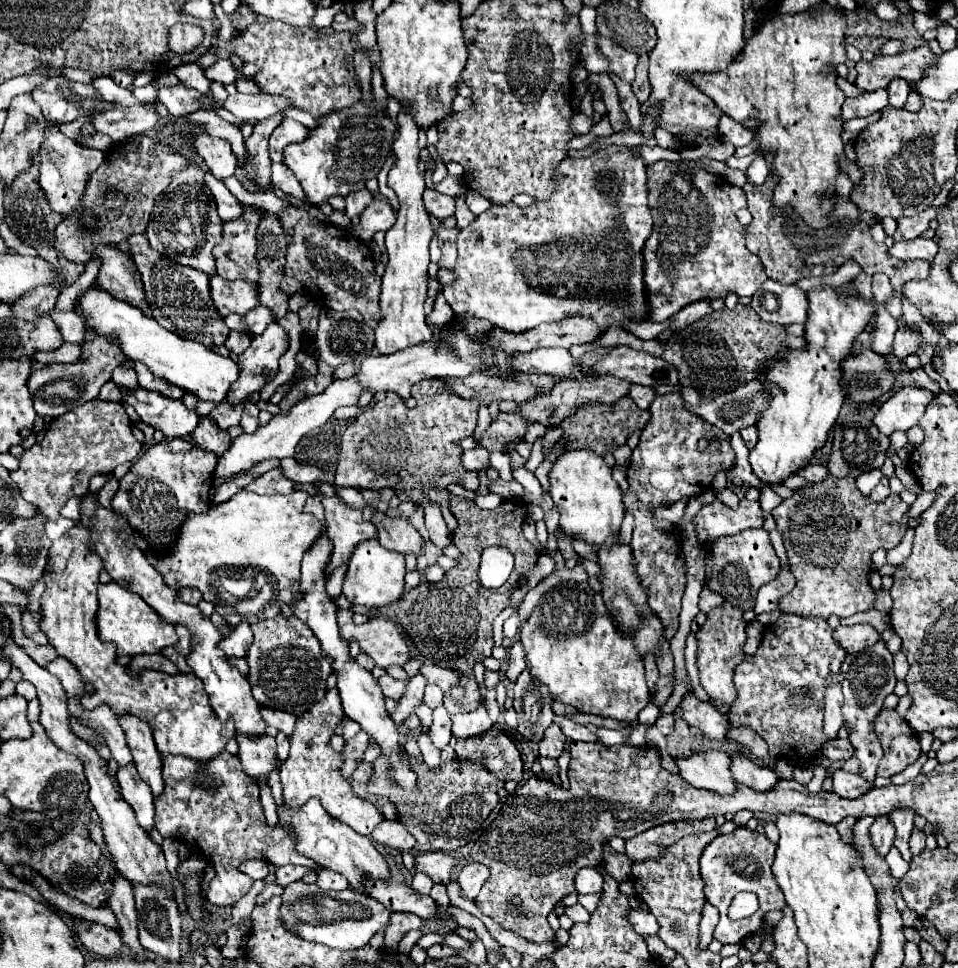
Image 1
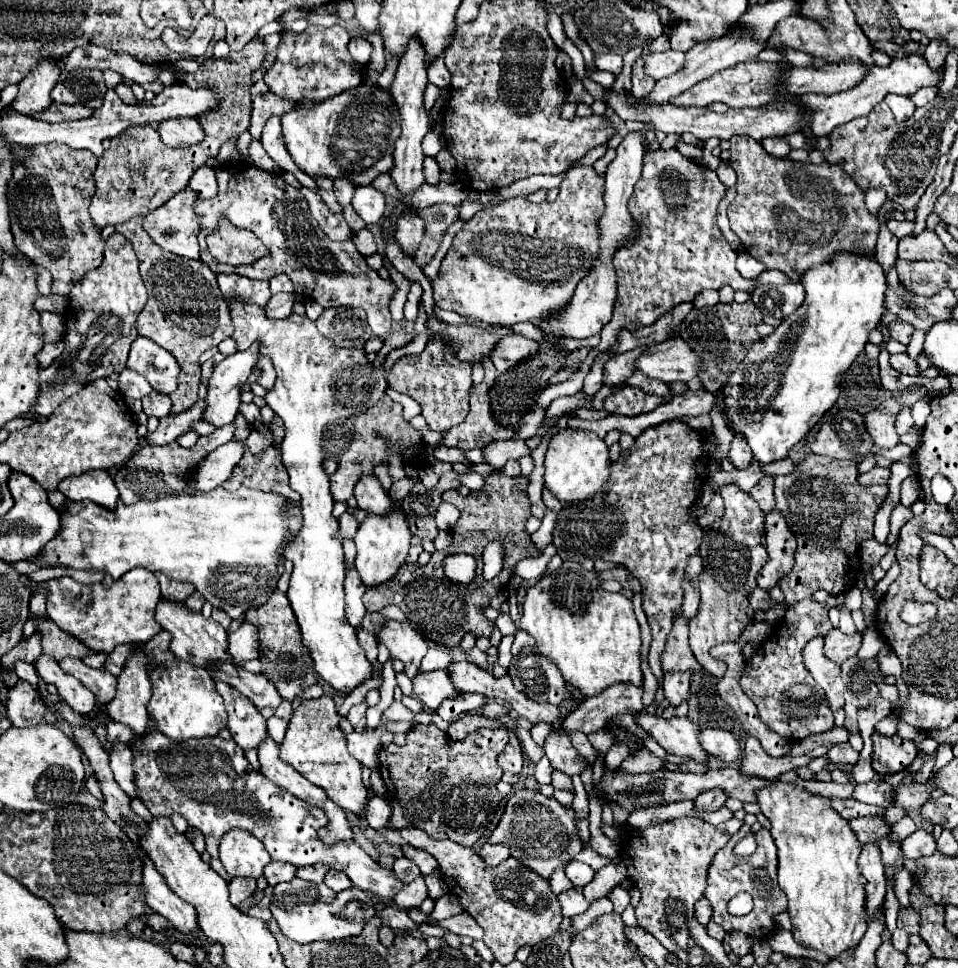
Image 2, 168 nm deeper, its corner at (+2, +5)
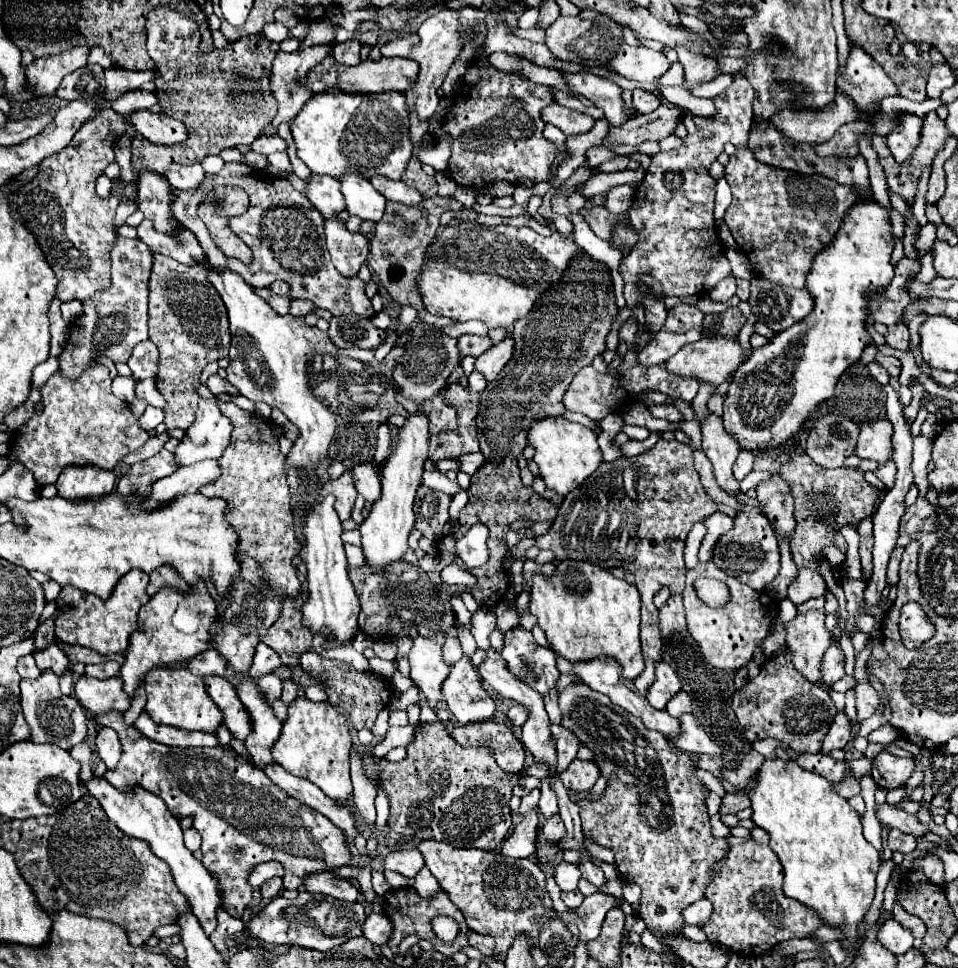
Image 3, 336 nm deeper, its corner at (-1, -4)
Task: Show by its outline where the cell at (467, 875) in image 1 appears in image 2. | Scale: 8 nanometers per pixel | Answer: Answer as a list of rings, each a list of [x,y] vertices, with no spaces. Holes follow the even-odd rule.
[[[485,843],[479,851],[479,855],[483,857],[483,861],[489,865],[489,867],[495,867],[499,865],[501,861],[505,861],[509,857],[509,847],[503,845],[503,843]]]

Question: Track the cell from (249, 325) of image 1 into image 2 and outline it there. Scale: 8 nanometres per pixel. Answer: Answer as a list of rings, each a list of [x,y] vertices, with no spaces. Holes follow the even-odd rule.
[[[277,293],[271,297],[269,305],[265,307],[265,313],[269,319],[279,319],[279,317],[289,317],[291,309],[295,303],[295,295],[293,293]]]

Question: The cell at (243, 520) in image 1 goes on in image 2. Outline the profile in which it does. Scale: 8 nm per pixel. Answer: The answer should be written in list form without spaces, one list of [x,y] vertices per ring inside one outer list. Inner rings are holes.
[[[217,487],[213,491],[173,493],[173,497],[137,501],[133,505],[123,505],[119,501],[117,509],[101,509],[101,505],[93,505],[93,501],[67,499],[65,509],[59,513],[61,529],[45,543],[41,555],[29,561],[39,567],[63,565],[81,571],[103,571],[111,579],[119,579],[133,567],[145,567],[153,573],[161,571],[175,581],[193,583],[213,607],[221,607],[231,619],[237,619],[245,613],[245,607],[263,605],[275,591],[277,563],[283,557],[287,543],[301,527],[299,505],[285,507],[285,497],[249,487],[239,487],[237,491]]]

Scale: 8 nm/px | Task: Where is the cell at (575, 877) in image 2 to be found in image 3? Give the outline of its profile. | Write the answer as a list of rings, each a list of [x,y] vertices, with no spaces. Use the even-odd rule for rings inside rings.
[[[560,862],[556,866],[556,872],[554,872],[554,878],[558,882],[558,886],[564,890],[564,892],[572,892],[578,888],[578,880],[580,880],[580,870],[576,864],[566,864],[566,862]]]

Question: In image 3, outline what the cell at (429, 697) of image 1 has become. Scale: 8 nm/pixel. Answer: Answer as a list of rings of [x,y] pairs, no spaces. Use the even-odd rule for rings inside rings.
[[[462,656],[442,684],[442,700],[460,724],[474,724],[494,716],[494,700],[482,688],[470,658]]]

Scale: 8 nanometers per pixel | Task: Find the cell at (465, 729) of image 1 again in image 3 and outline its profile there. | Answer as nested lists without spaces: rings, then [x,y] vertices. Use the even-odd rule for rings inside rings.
[[[514,704],[514,706],[510,706],[510,710],[506,712],[506,718],[508,718],[508,722],[510,722],[512,726],[522,726],[522,724],[526,722],[528,714],[526,714],[524,706],[520,706],[520,704]]]

